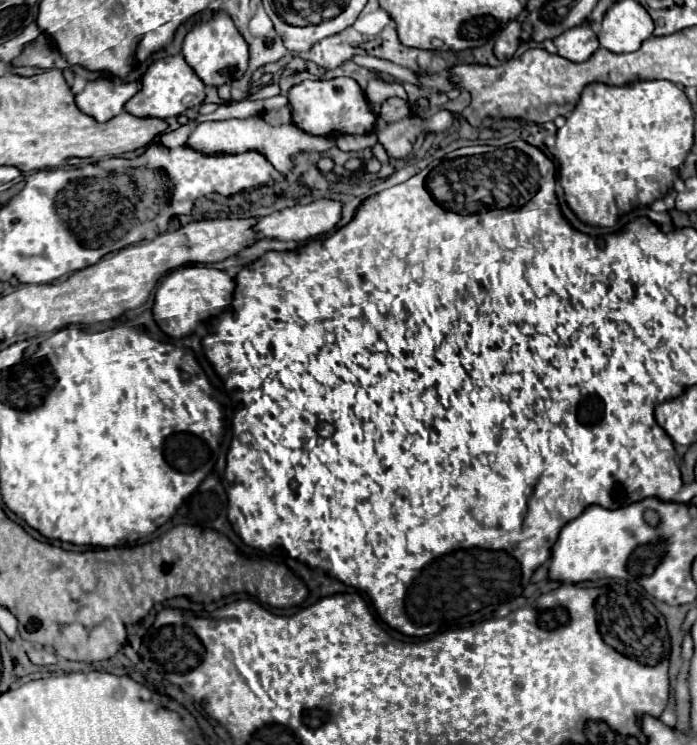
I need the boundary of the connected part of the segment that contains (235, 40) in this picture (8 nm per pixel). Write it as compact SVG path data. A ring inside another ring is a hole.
M217 11L208 21L195 25L185 35L181 53L187 65L191 65L191 69L197 73L197 77L205 85L213 85L213 87L239 79L247 69L247 57L249 57L247 43L243 41L241 33L235 29L235 23L231 21L231 17L227 17L227 13L223 11Z

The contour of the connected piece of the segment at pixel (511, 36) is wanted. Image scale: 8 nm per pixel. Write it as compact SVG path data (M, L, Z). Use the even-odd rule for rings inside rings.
M509 21L507 27L501 31L497 43L495 43L495 55L497 59L505 61L511 59L513 53L519 47L519 37L521 37L521 23L519 21Z

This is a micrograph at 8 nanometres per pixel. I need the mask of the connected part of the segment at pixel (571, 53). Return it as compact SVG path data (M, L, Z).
M579 25L575 29L569 29L565 33L561 33L559 37L553 39L557 53L569 61L581 63L587 61L597 49L599 49L599 41L597 35L591 27L587 25Z

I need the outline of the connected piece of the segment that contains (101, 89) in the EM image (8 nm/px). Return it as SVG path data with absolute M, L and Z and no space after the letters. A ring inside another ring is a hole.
M107 77L87 81L85 89L75 95L77 107L95 121L109 121L123 111L123 105L139 91L139 83L117 83Z

